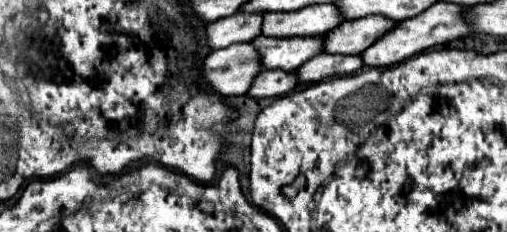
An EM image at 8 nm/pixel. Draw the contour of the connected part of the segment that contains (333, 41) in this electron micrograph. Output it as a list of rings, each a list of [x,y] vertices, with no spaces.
[[[365,16],[359,20],[345,20],[333,30],[323,34],[323,52],[327,54],[359,54],[375,36],[381,36],[391,28],[395,20],[383,20],[383,16]]]

